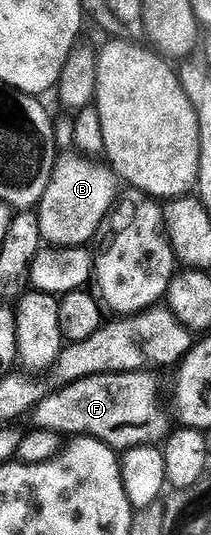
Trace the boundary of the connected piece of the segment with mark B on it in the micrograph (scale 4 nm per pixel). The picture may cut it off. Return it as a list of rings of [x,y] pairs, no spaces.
[[[72,151],[66,155],[58,156],[57,166],[53,172],[51,183],[47,183],[47,191],[41,197],[39,204],[39,216],[42,225],[44,240],[53,247],[85,247],[89,240],[98,236],[101,224],[109,216],[111,210],[118,204],[117,185],[119,178],[108,164],[94,159],[89,155],[82,155],[80,152]]]

